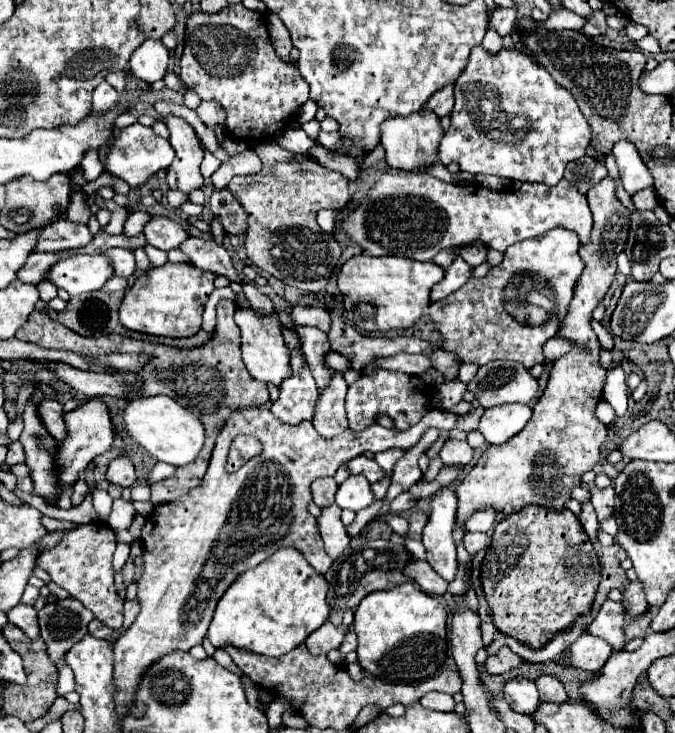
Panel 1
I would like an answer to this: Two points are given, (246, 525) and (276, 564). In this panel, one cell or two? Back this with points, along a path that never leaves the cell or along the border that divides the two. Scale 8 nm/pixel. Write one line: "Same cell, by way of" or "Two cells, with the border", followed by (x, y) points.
Two cells, with the border (237, 578), (243, 571), (251, 570), (264, 563), (272, 554), (275, 554), (283, 547), (298, 550), (300, 554), (304, 555), (308, 564), (316, 570)

